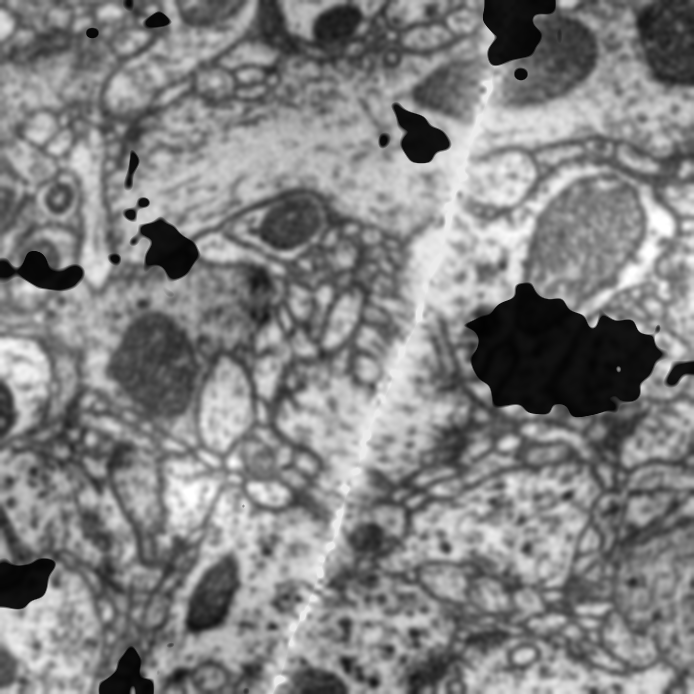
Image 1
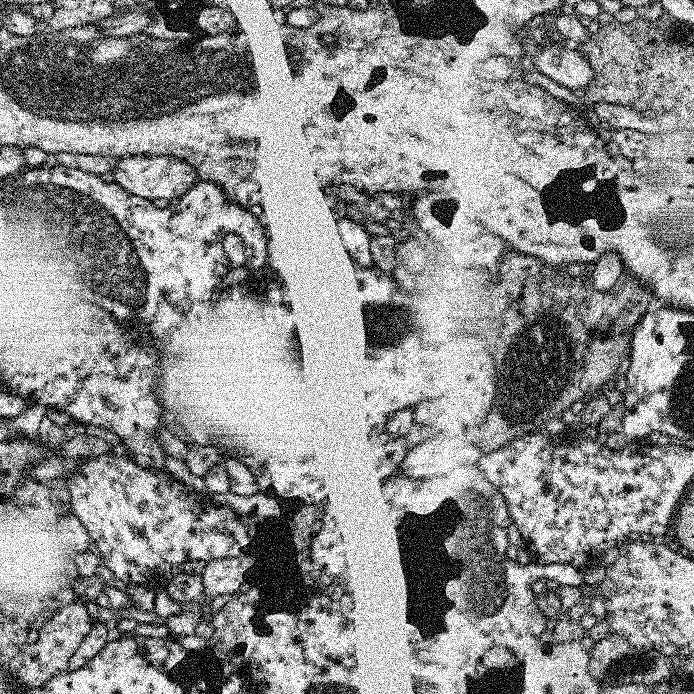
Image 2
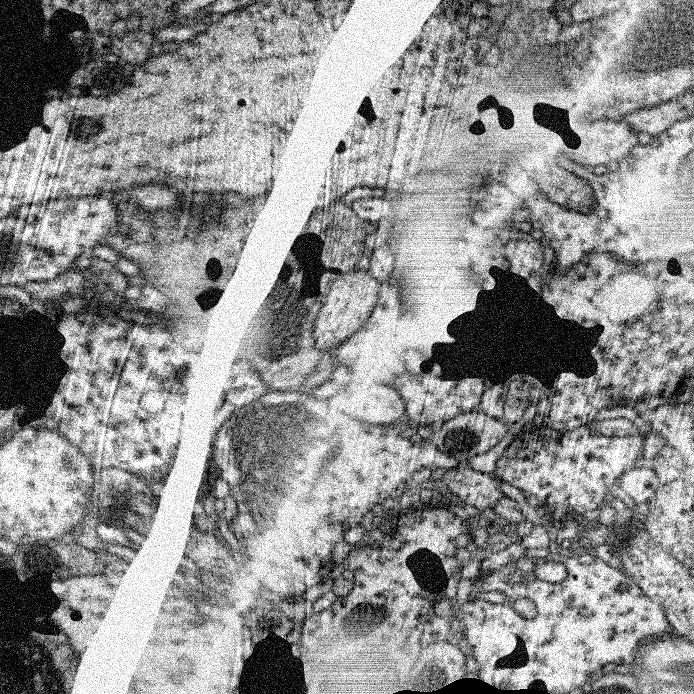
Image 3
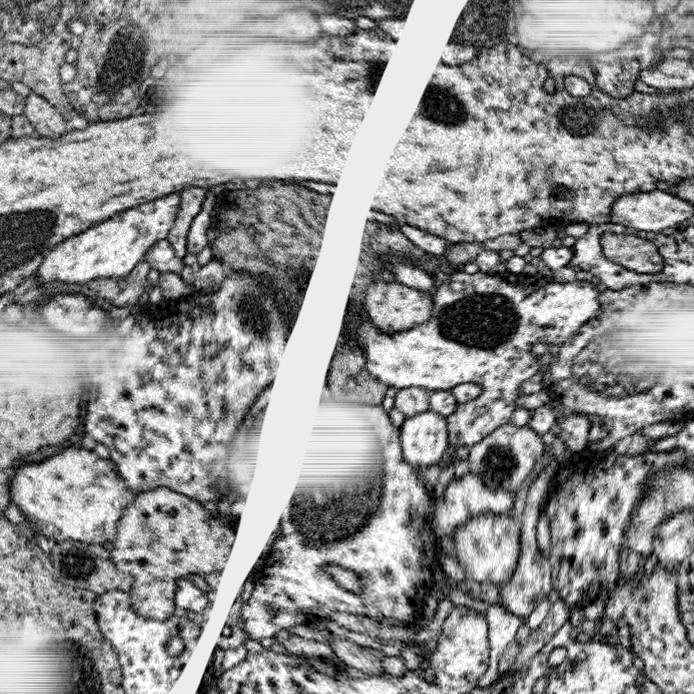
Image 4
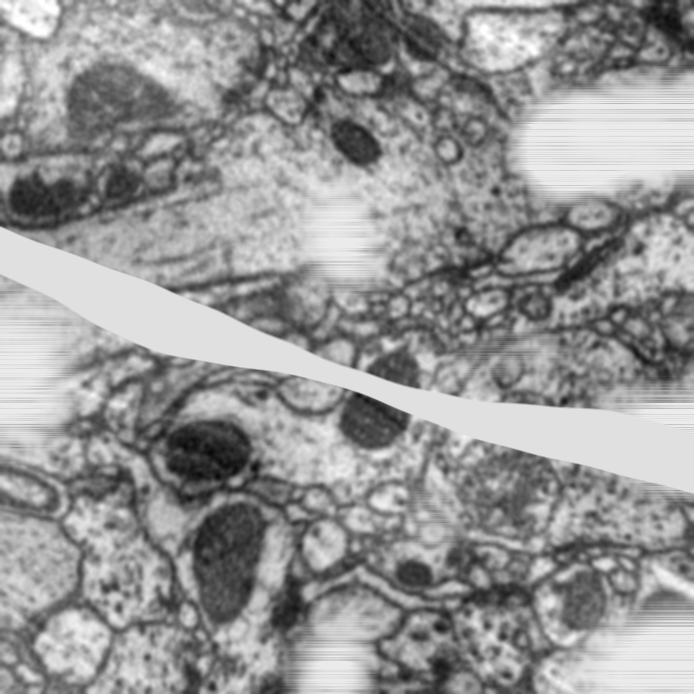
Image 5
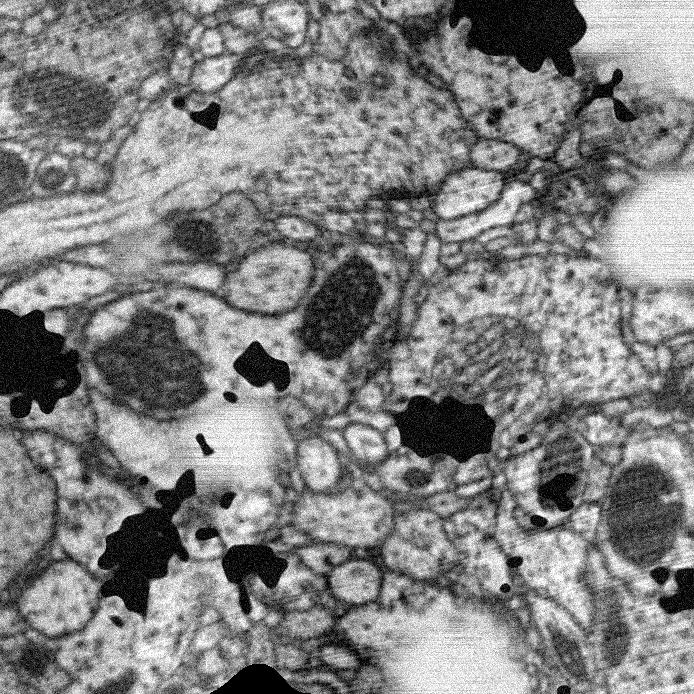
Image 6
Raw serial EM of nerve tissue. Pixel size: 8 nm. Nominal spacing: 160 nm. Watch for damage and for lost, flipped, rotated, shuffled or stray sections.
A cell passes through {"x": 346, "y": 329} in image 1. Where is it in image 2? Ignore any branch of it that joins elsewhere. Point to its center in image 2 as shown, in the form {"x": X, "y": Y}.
{"x": 353, "y": 239}

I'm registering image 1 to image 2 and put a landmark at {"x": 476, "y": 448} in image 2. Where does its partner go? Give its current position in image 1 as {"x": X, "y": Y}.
{"x": 220, "y": 464}

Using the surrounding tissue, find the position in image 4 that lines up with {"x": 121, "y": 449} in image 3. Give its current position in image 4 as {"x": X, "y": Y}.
{"x": 167, "y": 468}

